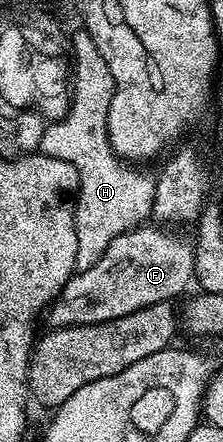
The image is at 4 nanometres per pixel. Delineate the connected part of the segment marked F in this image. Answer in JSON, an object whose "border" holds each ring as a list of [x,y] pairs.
{"border":[[[138,226],[130,232],[119,234],[111,246],[91,266],[82,272],[74,271],[72,278],[63,286],[60,296],[56,296],[47,309],[50,329],[70,328],[84,324],[106,324],[115,318],[123,318],[123,314],[131,314],[135,310],[143,310],[147,306],[155,306],[166,302],[176,301],[176,296],[188,284],[194,283],[193,267],[195,254],[193,244],[185,241],[183,237],[176,236],[176,231],[165,226]]]}

